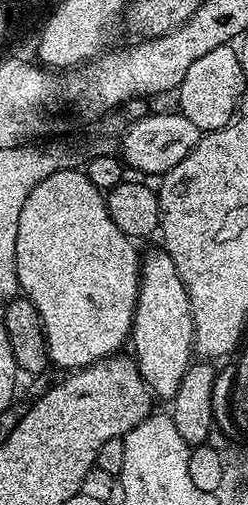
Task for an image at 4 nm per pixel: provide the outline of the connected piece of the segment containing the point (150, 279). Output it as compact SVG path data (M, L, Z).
M162 248L145 253L140 264L140 291L132 317L130 346L136 349L136 364L149 391L157 399L171 400L194 361L194 320L184 278L178 276L174 260Z

